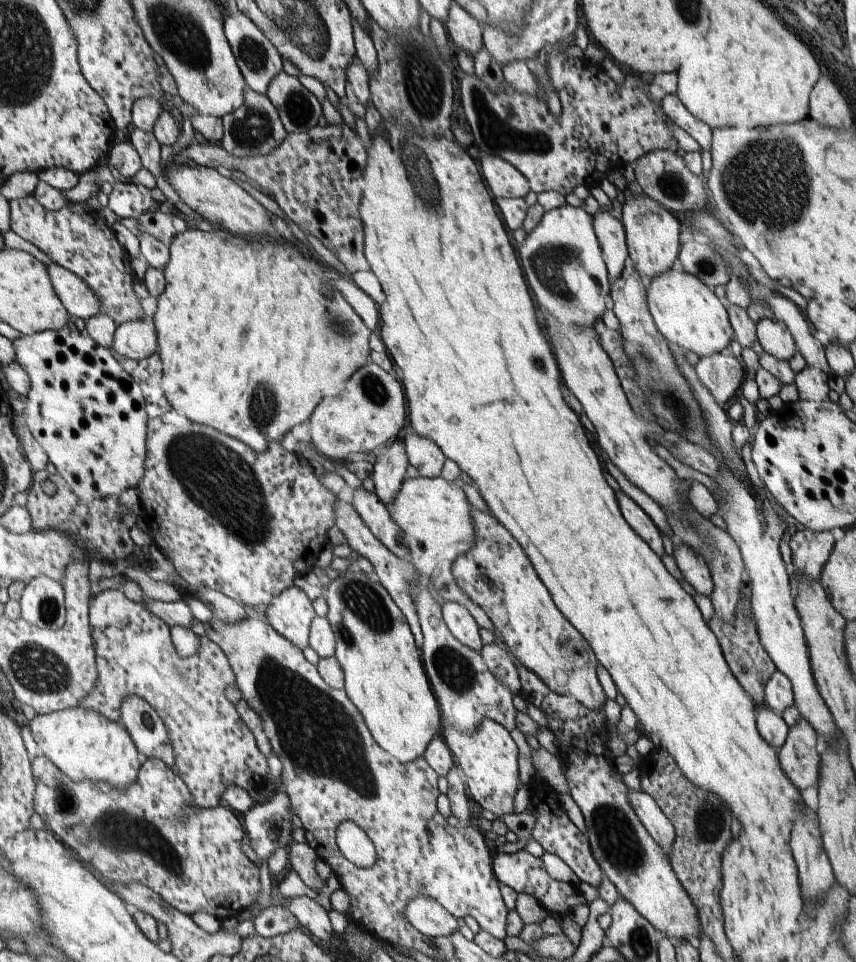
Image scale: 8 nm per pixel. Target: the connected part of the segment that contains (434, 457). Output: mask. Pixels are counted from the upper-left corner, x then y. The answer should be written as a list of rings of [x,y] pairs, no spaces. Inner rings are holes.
[[[416,433],[406,437],[404,443],[410,464],[417,468],[423,477],[440,477],[446,458],[434,441]]]

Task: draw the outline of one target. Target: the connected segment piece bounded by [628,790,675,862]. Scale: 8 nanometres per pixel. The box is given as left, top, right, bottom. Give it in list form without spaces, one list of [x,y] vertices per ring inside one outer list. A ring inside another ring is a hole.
[[[630,790],[628,798],[630,806],[638,815],[648,834],[670,855],[671,862],[671,852],[675,841],[675,828],[671,820],[648,793]]]

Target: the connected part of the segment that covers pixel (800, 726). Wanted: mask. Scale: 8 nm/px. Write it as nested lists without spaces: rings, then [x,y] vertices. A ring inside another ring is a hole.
[[[800,714],[799,720],[789,728],[784,744],[778,749],[778,760],[783,770],[783,777],[790,779],[799,790],[804,790],[819,780],[821,765],[821,741],[814,727]]]

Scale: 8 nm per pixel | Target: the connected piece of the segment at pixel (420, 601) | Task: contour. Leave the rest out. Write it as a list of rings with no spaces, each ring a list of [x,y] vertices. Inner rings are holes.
[[[419,579],[414,581],[413,585],[409,588],[413,603],[419,618],[421,631],[423,632],[423,645],[421,648],[421,660],[423,662],[429,683],[431,684],[433,693],[435,694],[441,718],[444,724],[450,724],[455,729],[463,733],[470,734],[477,729],[478,725],[486,719],[492,719],[499,722],[506,730],[511,731],[515,726],[516,708],[512,697],[513,692],[504,686],[497,678],[491,673],[491,670],[486,666],[483,661],[482,655],[469,646],[462,644],[451,632],[448,630],[444,622],[441,606],[430,595],[426,582]]]

